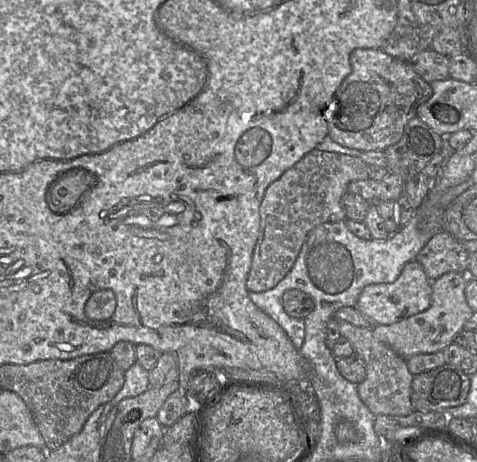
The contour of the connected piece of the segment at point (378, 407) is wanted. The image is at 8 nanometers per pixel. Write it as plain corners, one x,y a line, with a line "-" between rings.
339,321
339,331
360,355
366,366
366,377
357,385
362,402
375,415
406,416
411,414
411,384
414,375
409,371
406,360
383,342
376,339
371,328
358,327
346,321

